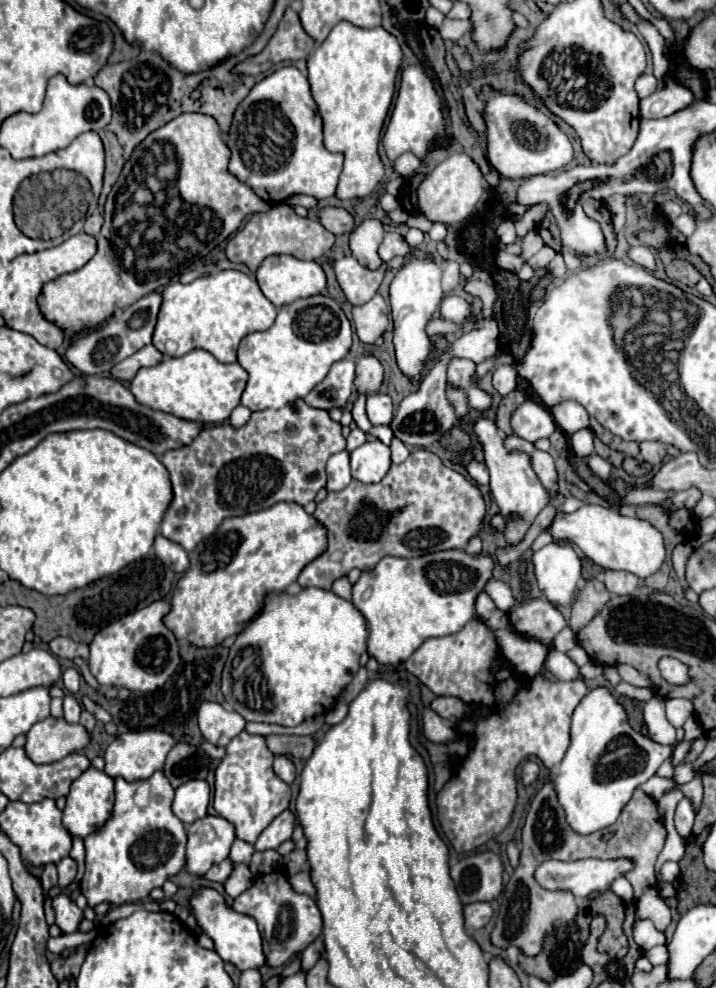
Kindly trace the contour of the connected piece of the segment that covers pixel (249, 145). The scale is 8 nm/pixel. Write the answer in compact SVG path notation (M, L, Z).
M292 65L264 77L240 101L232 115L226 145L232 153L228 171L268 205L282 203L298 193L316 199L336 193L344 157L324 147L322 115L312 97L310 83Z

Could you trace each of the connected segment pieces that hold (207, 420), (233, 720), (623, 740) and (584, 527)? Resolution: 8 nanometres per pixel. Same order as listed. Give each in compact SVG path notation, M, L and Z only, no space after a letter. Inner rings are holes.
M194 349L182 357L164 357L156 367L144 367L136 373L130 391L138 403L176 415L200 425L224 423L240 403L248 373L238 363L220 363L204 349Z
M208 701L200 705L198 723L202 737L218 747L226 747L230 739L234 739L246 725L242 715L226 711L220 703Z
M608 687L592 689L576 707L570 727L570 747L552 779L558 803L564 809L566 823L578 835L590 835L616 823L620 809L628 803L628 785L640 787L646 783L673 746L654 743L634 731L628 723L626 711L616 701Z
M582 505L576 513L570 515L558 513L548 533L578 545L584 551L584 555L590 557L600 567L630 571L640 579L654 575L664 563L662 535L642 519L621 515L618 507Z

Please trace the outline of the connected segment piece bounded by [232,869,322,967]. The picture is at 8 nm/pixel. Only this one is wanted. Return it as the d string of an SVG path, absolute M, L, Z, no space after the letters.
M282 869L262 875L258 881L254 881L248 891L234 899L232 909L256 919L262 933L262 947L268 967L282 967L294 955L300 955L322 933L322 915L316 907L316 901L308 895L294 893Z

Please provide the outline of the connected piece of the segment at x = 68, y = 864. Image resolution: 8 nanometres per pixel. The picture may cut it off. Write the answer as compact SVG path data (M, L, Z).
M64 857L58 863L58 887L68 889L70 883L74 881L74 877L76 877L76 863L70 857Z

